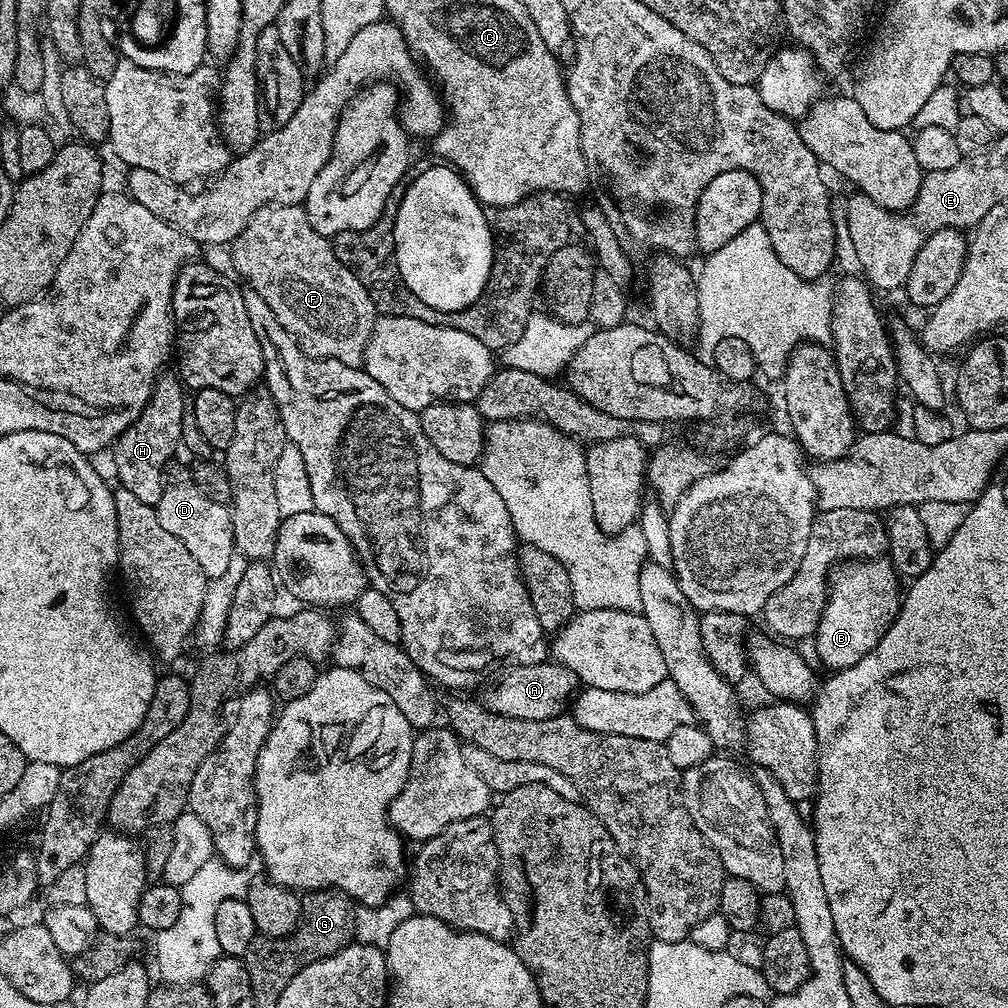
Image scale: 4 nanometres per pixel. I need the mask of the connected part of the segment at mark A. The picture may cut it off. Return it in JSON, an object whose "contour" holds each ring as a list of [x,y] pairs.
{"contour":[[[555,662],[510,668],[500,678],[501,680],[482,696],[484,707],[508,718],[523,720],[549,720],[563,709],[560,707],[563,706],[564,699],[566,704],[578,688],[578,678],[573,672]]]}

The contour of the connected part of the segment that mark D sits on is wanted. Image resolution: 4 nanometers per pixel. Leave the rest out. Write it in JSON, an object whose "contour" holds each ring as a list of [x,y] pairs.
{"contour":[[[187,467],[174,468],[167,477],[162,498],[154,505],[158,522],[162,522],[163,528],[174,534],[174,538],[178,538],[186,550],[190,550],[205,578],[213,580],[226,572],[226,566],[237,555],[231,507],[206,498],[206,494],[202,494],[200,487],[192,481],[191,471]]]}

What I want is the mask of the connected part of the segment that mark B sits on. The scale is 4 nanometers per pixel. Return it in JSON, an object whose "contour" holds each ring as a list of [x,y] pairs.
{"contour":[[[865,558],[837,563],[828,574],[828,599],[816,626],[816,656],[828,667],[839,670],[854,666],[858,658],[866,658],[874,646],[890,630],[900,612],[902,584],[888,558]]]}

